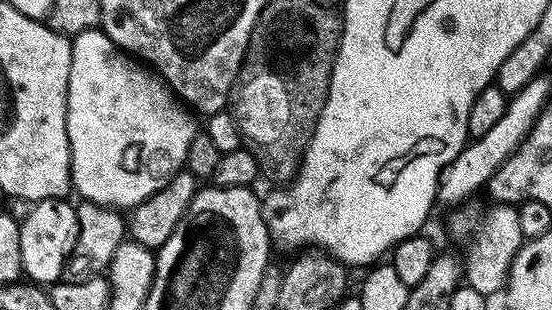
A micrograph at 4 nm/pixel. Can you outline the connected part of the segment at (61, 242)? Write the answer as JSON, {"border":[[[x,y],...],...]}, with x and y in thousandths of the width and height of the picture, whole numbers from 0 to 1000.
{"border":[[[96,639],[67,655],[38,719],[38,839],[42,881],[72,923],[92,923],[118,887],[125,832],[141,797],[145,716],[139,668],[121,642]]]}

